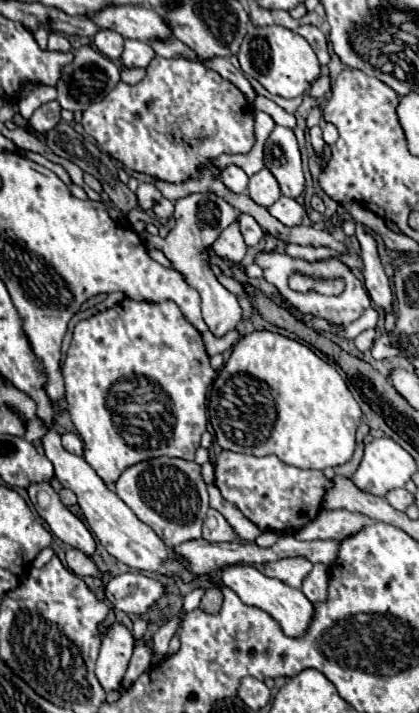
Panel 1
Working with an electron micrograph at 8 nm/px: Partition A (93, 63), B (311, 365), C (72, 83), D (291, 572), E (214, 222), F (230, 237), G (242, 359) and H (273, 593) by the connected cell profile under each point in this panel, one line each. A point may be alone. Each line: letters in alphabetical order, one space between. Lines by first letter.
A C
B G
D
E
F
H

